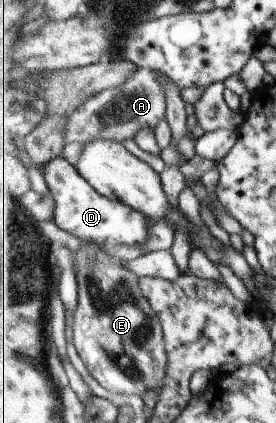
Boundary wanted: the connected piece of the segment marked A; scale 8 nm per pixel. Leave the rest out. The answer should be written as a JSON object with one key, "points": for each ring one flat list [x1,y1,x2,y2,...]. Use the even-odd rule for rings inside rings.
{"points":[[140,67,121,86,101,91,98,95,90,98,70,116,69,120,67,120,67,142,80,142,86,145,87,143,93,143,103,138,109,138,111,141,123,143,126,138,127,140,134,140,135,135,146,127,151,127,156,130,156,126,166,118,166,110,168,107,166,90,161,80,162,78,158,71]]}

